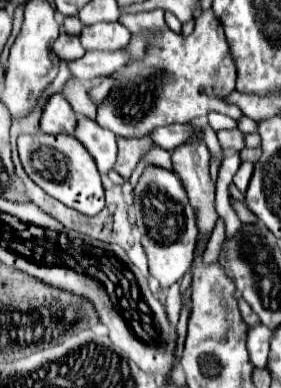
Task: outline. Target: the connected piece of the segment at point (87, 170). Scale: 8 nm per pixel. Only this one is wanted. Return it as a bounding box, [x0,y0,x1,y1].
[18,134,104,216]

